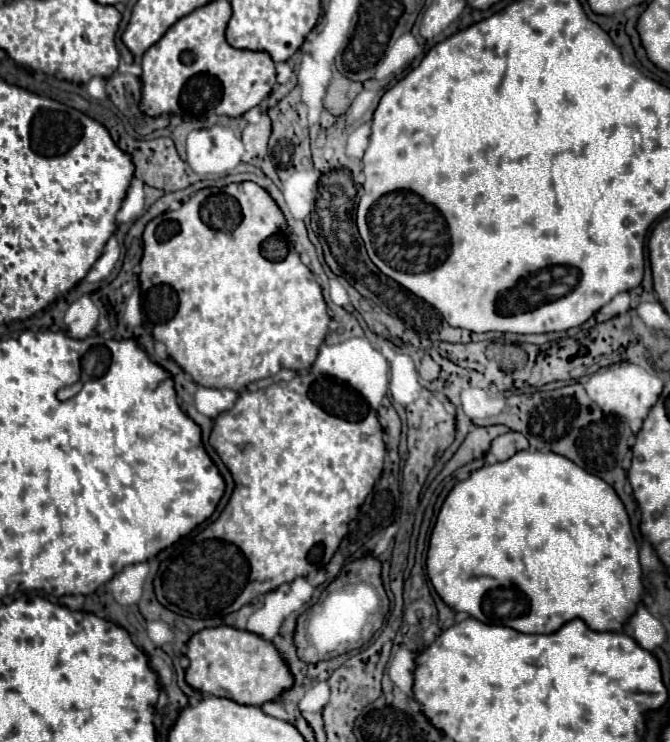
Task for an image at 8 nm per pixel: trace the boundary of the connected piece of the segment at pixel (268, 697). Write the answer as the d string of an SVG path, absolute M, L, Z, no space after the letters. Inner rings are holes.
M226 625L204 629L188 641L186 655L190 659L190 667L186 669L188 685L204 695L232 699L240 705L260 707L268 701L276 701L294 683L294 677L276 647L250 631Z

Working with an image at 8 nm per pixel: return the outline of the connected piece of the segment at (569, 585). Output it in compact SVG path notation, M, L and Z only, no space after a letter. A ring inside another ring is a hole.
M520 451L518 455L510 457L508 461L484 465L482 469L474 471L466 481L460 481L450 495L446 497L438 523L430 537L430 549L426 559L428 577L442 597L442 601L452 607L454 611L466 611L474 619L490 625L506 625L520 633L554 633L564 623L572 619L582 619L590 629L594 631L610 631L610 629L624 629L628 619L634 615L638 603L644 597L644 583L642 583L642 567L638 561L638 545L632 537L630 519L626 513L624 503L616 495L616 491L602 481L600 477L580 469L576 463L570 463L570 459L556 455L556 453L542 453L542 451Z

